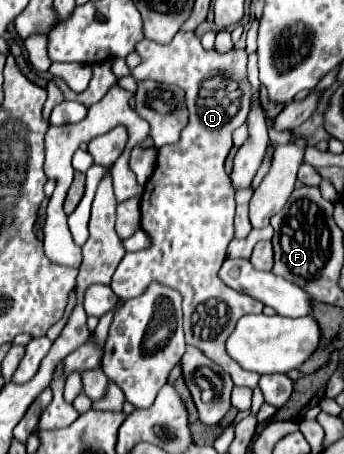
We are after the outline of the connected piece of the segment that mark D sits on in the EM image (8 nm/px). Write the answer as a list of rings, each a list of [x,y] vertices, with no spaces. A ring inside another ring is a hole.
[[[178,32],[174,40],[166,46],[156,44],[152,40],[144,40],[138,44],[138,54],[142,58],[140,66],[134,68],[136,80],[158,80],[162,84],[176,84],[186,92],[186,108],[188,108],[188,124],[180,134],[180,140],[176,144],[166,144],[158,148],[158,160],[156,168],[150,176],[150,180],[144,186],[144,194],[140,200],[140,212],[142,220],[140,226],[150,238],[150,246],[140,252],[128,252],[122,262],[118,264],[110,288],[120,300],[128,300],[134,296],[140,296],[146,286],[156,280],[160,284],[166,284],[170,288],[176,288],[184,296],[184,334],[186,344],[196,346],[202,350],[212,362],[222,366],[234,380],[236,386],[258,386],[258,374],[246,372],[240,368],[224,350],[224,344],[228,340],[228,334],[236,328],[236,322],[244,314],[260,314],[264,304],[248,294],[240,294],[232,290],[230,286],[224,286],[224,282],[218,276],[218,270],[222,262],[226,260],[226,248],[228,242],[234,238],[234,188],[230,182],[230,176],[224,172],[224,160],[232,148],[232,132],[246,122],[248,110],[250,110],[250,96],[252,88],[246,78],[246,52],[244,50],[232,50],[224,56],[212,52],[204,52],[200,38],[194,32]]]

